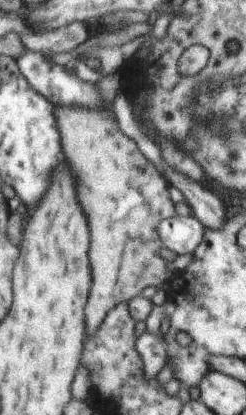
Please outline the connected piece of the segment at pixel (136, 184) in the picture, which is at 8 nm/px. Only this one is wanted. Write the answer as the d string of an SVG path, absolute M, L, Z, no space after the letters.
M114 73L108 76L105 76L101 81L97 82L98 90L102 91L104 98L108 101L110 105L109 110L91 110L84 108L61 108L56 106L56 113L58 117L58 125L60 127L60 133L62 134L62 142L64 147L64 155L69 161L69 167L72 169L72 173L77 178L79 177L79 195L81 195L81 205L85 205L85 213L89 213L89 225L93 225L93 287L91 296L88 300L88 305L86 306L86 336L97 336L100 331L100 328L104 325L105 319L108 317L108 314L112 312L114 308L117 308L121 302L131 302L135 297L138 297L143 289L147 289L149 286L154 286L156 289L167 289L169 281L172 279L173 272L167 271L165 265L167 264L165 259L159 255L159 249L164 247L164 244L160 239L160 224L166 218L172 217L173 214L173 203L169 201L167 197L167 183L165 183L165 177L159 171L158 167L155 167L137 147L137 143L133 139L129 139L117 125L117 121L112 113L112 99L117 95L117 89L123 85L121 81L121 75L119 73Z

